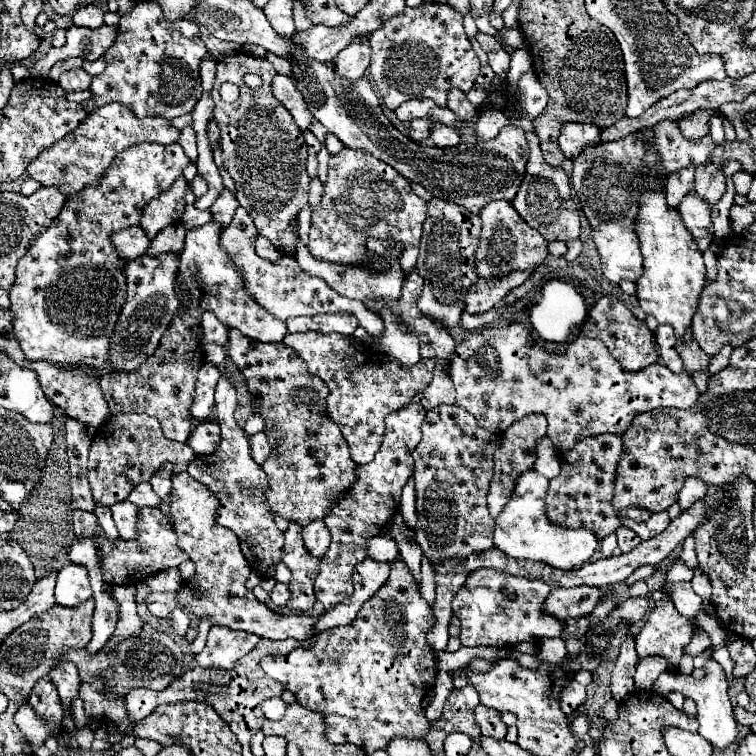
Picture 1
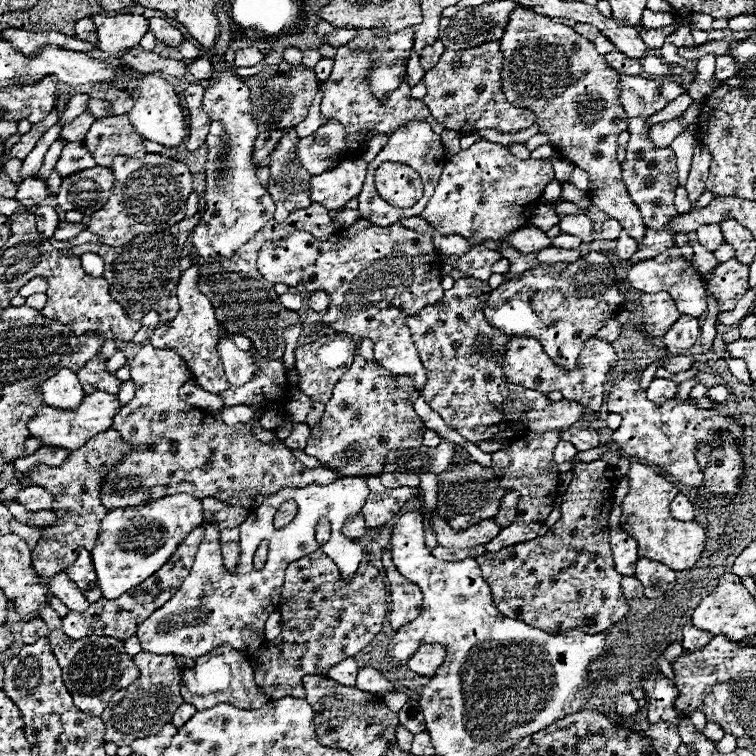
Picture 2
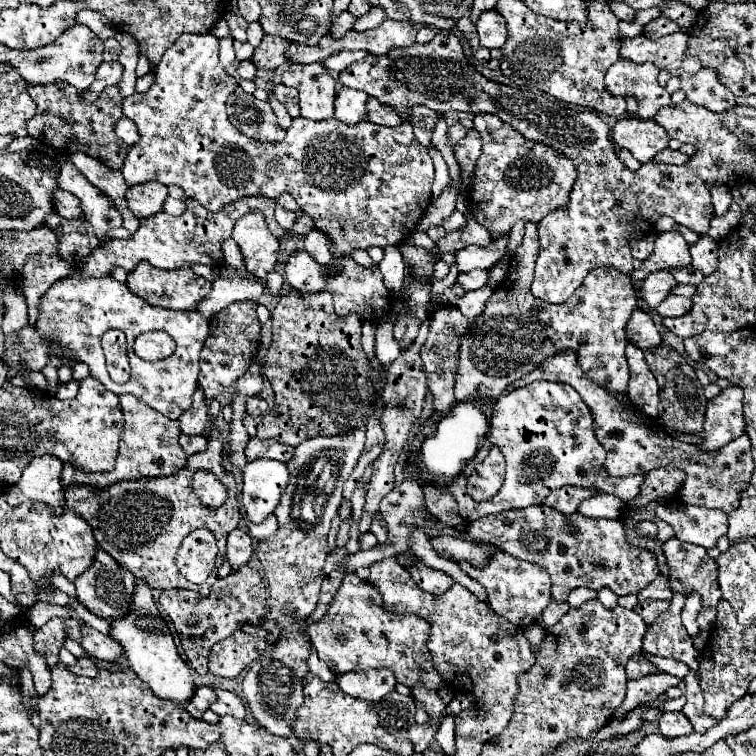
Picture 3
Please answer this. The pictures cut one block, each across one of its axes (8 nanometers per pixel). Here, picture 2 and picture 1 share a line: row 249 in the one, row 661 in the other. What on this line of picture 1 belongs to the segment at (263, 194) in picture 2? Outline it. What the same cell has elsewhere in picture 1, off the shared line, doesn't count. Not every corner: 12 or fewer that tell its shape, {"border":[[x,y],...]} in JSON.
{"border":[[212,626],[194,660],[228,672],[258,644],[256,634]]}

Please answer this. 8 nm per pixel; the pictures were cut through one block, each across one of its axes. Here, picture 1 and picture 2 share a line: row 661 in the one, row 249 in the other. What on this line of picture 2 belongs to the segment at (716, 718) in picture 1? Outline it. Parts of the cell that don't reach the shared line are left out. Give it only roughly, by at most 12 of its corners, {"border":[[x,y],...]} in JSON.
{"border":[[719,224],[696,230],[697,241],[706,250],[716,250],[724,242]]}

